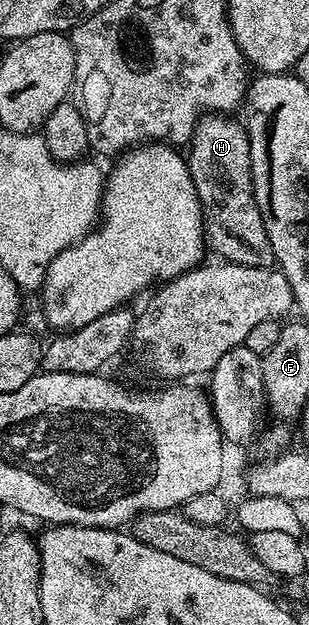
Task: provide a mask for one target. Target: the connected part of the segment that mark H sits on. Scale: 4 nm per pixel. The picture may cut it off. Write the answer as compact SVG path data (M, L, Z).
M205 113L199 118L199 122L195 124L195 133L192 135L189 148L191 148L191 154L186 154L185 160L187 166L191 169L191 178L195 184L195 190L197 191L197 199L199 200L199 206L203 212L203 231L205 234L206 244L216 253L216 258L222 259L224 262L233 265L248 265L249 267L265 267L266 269L272 268L275 265L275 256L273 255L273 243L269 243L269 235L265 231L265 223L263 222L263 216L261 211L257 207L255 202L255 192L253 191L253 171L251 170L251 144L247 138L247 127L242 120L234 121L234 116L225 113Z

